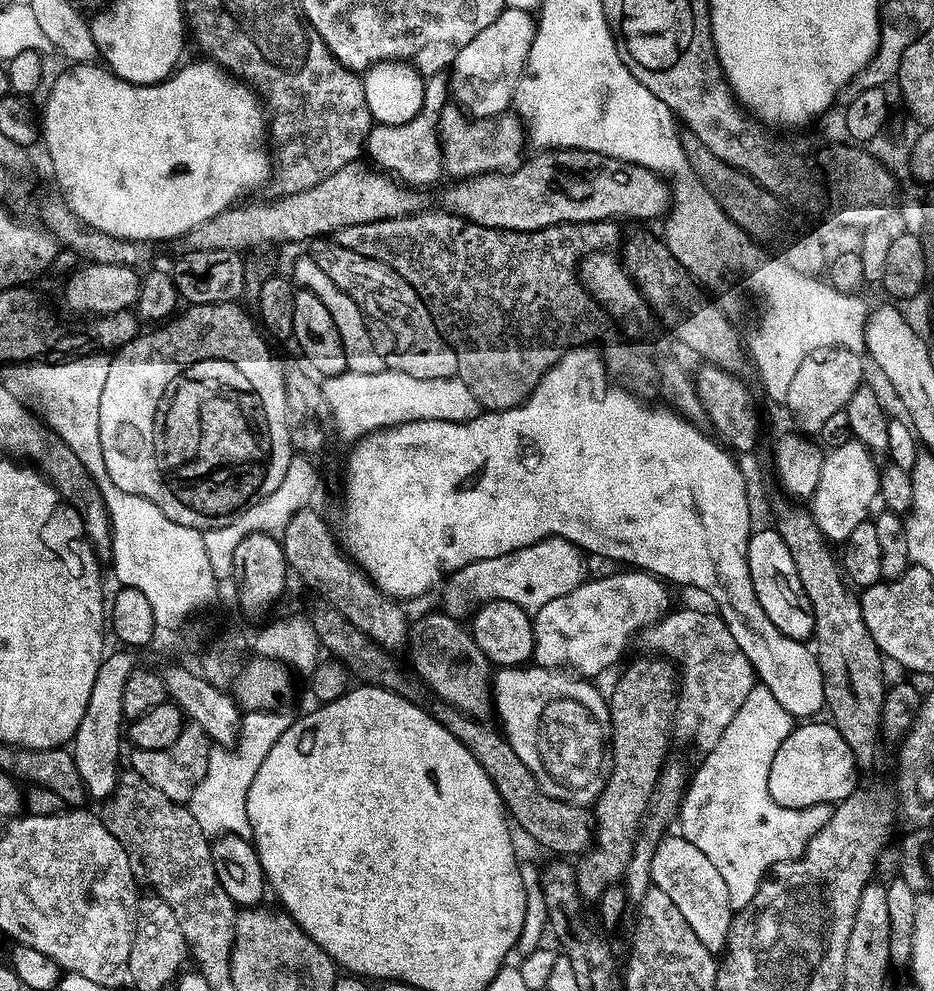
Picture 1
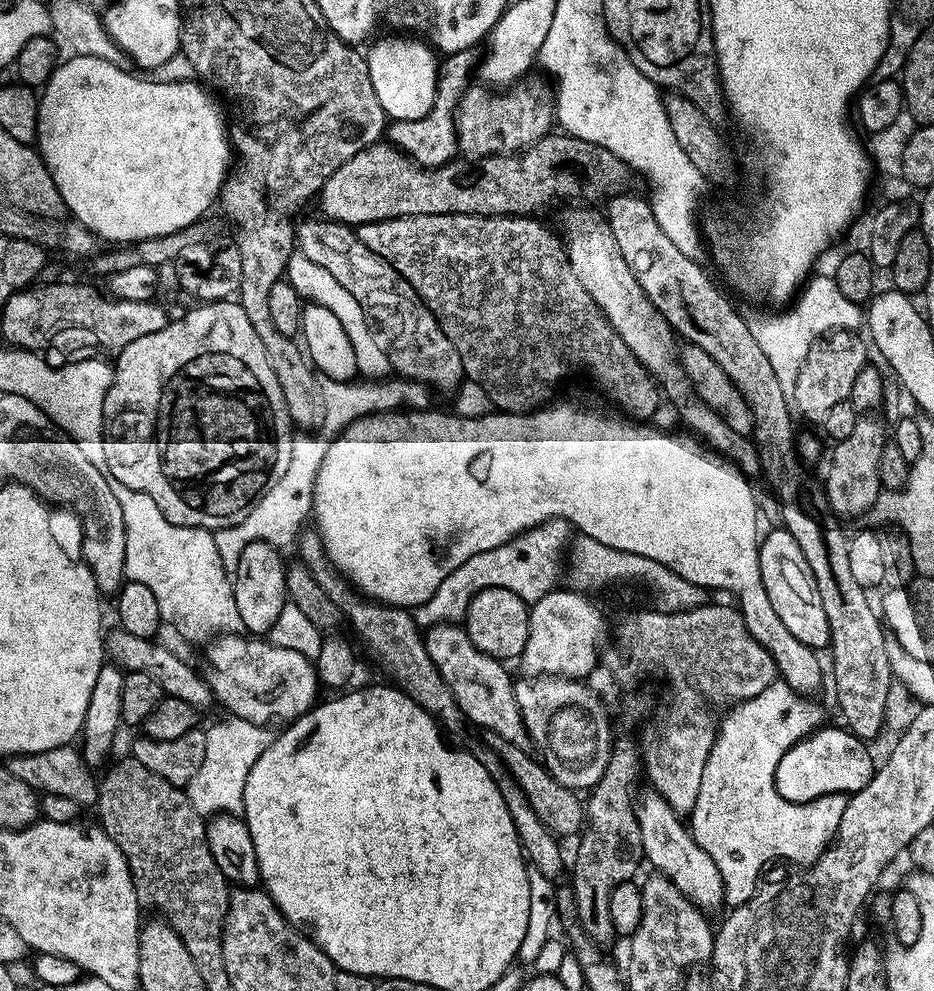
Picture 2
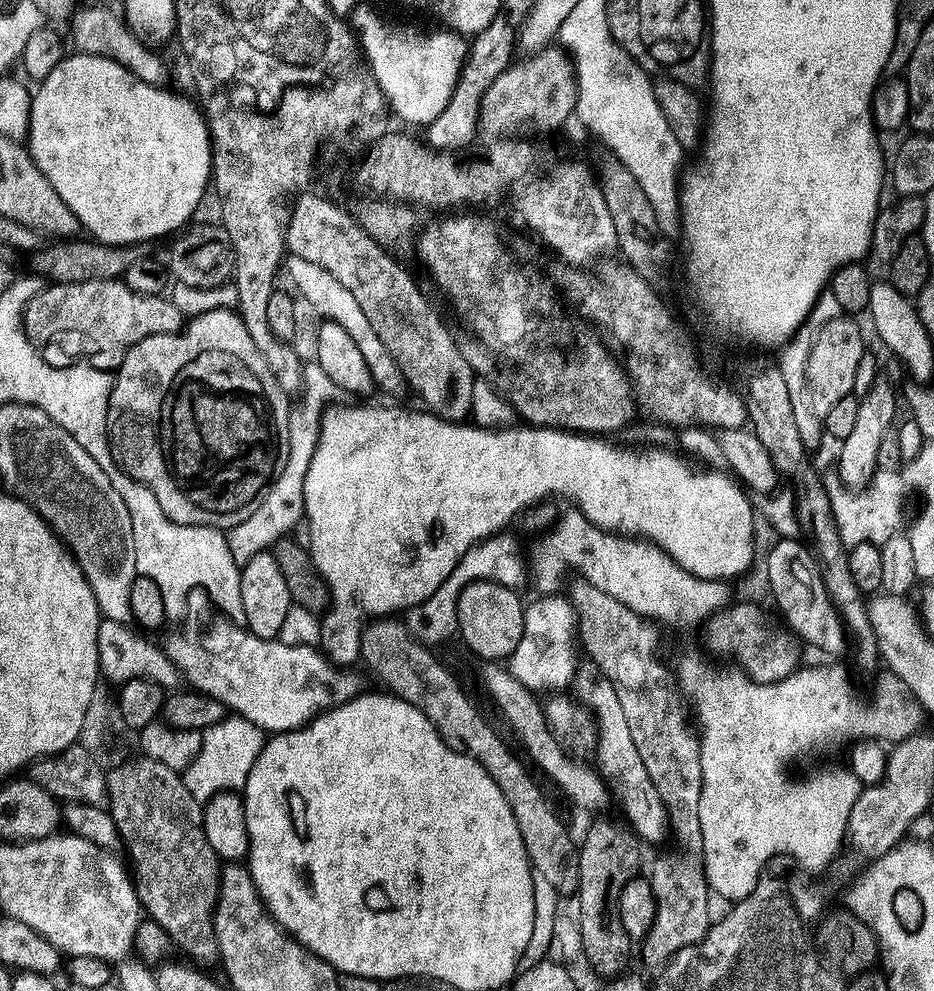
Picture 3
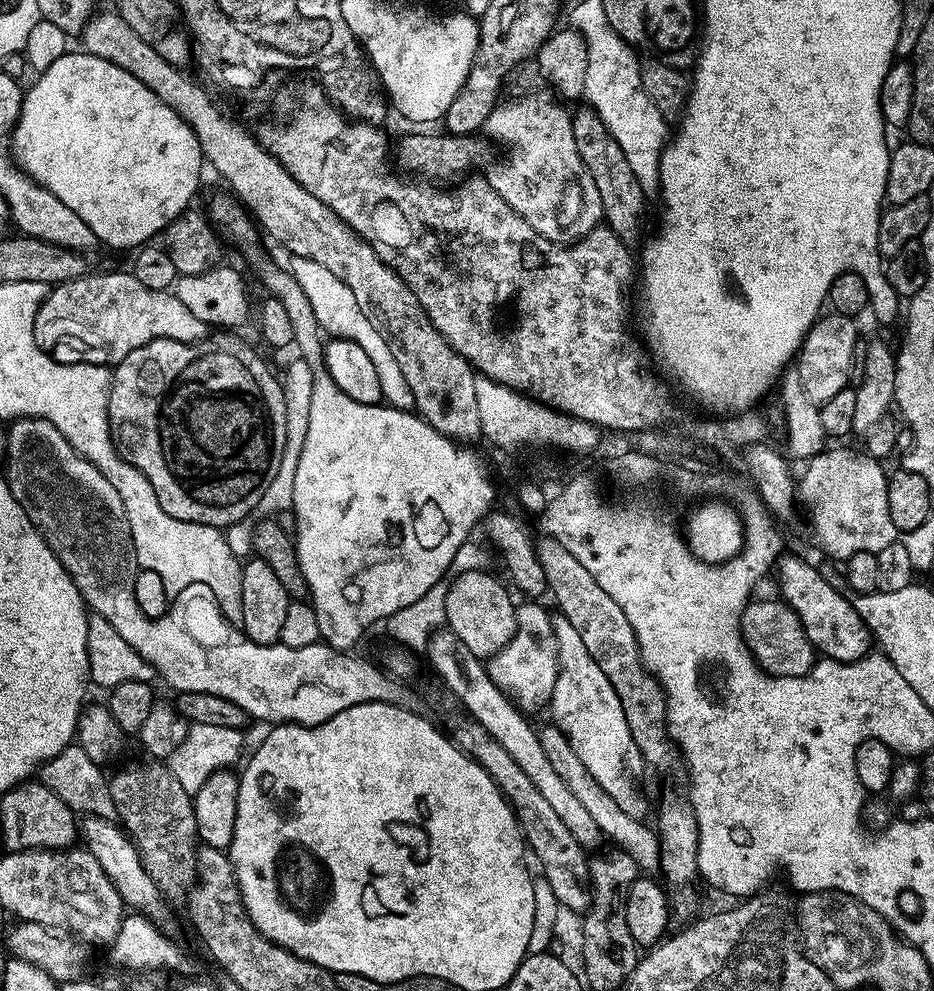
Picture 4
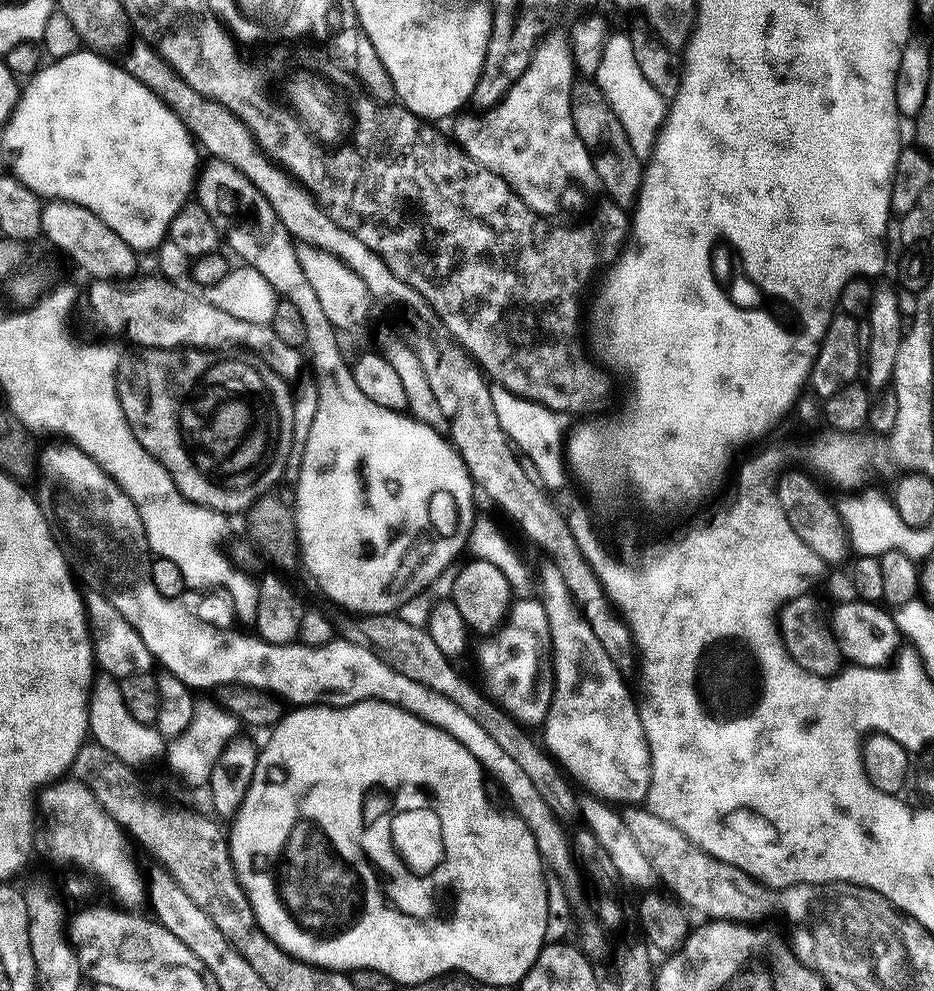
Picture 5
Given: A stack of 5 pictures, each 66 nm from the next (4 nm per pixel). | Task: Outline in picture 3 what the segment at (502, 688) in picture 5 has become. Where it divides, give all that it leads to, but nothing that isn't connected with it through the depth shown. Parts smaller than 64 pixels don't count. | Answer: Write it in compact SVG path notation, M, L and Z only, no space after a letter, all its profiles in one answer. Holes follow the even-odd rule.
M553 594L550 596L540 596L536 601L529 603L524 609L525 626L522 628L522 638L519 639L518 646L506 660L508 673L522 686L526 686L533 693L540 694L543 688L556 688L552 690L564 690L573 681L578 667L576 661L576 648L578 652L578 629L576 626L576 611L573 610L572 604L563 595Z

